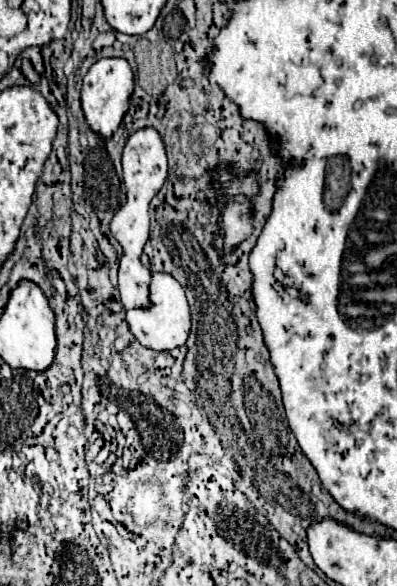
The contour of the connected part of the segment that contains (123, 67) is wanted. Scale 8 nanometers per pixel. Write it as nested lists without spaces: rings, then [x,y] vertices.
[[[122,58],[98,60],[88,70],[88,74],[84,76],[84,84],[82,84],[82,110],[84,110],[88,126],[102,136],[112,136],[116,128],[120,126],[122,116],[126,114],[126,104],[128,104],[132,88],[134,88],[134,74],[126,60]]]

